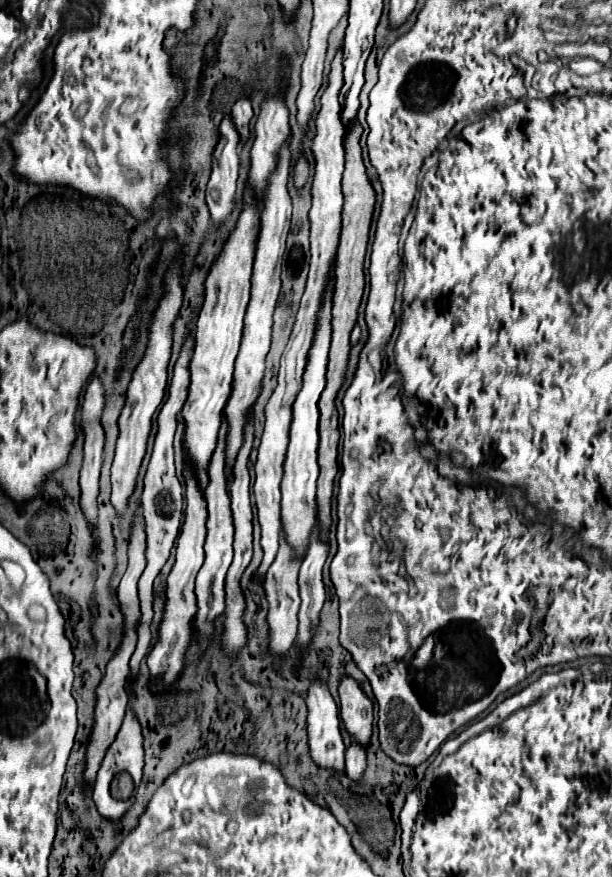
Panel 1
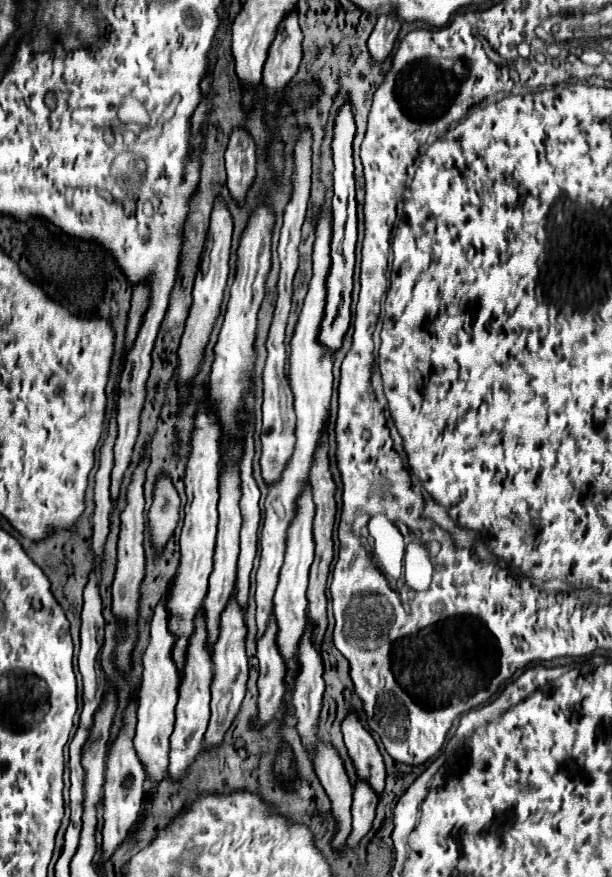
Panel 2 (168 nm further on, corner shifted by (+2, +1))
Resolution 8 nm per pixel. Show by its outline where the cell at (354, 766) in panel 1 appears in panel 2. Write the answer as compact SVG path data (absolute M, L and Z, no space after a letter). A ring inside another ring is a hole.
M357 780L353 790L353 830L349 836L349 844L359 844L359 840L369 834L371 822L375 818L375 806L379 798L375 798L373 788L367 780Z

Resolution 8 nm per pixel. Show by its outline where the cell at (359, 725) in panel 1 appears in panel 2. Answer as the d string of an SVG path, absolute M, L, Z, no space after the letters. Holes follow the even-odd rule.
M355 710L347 712L347 716L341 724L341 732L345 738L345 746L349 750L349 756L353 758L353 764L357 768L357 776L367 780L379 796L385 786L383 756L381 756L373 736L363 728L359 714Z

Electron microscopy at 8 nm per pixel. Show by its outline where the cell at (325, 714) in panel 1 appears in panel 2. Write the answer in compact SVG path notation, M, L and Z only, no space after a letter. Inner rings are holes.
M317 742L315 748L315 758L313 758L313 768L315 774L319 776L329 800L331 800L331 810L333 816L339 824L339 832L333 840L333 846L337 850L341 850L345 838L351 832L351 794L353 794L353 786L349 782L345 764L337 752L337 748L331 742Z

